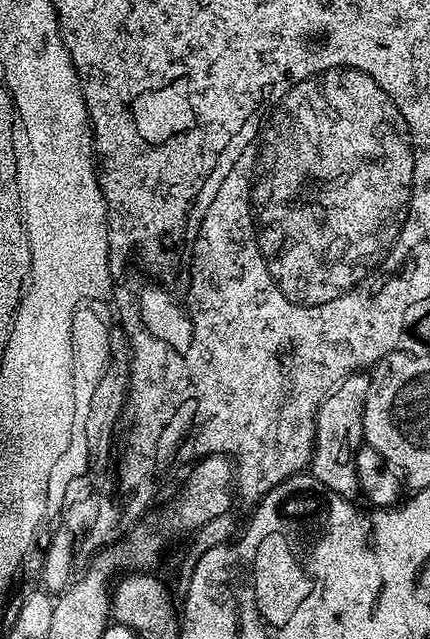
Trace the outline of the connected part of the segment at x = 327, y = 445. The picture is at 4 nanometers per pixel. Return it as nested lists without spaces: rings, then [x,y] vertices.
[[[356,373],[341,381],[341,385],[335,387],[315,414],[315,451],[311,455],[309,473],[317,481],[321,481],[321,485],[333,489],[333,493],[346,499],[360,494],[355,452],[365,443],[363,410],[365,397],[369,393],[370,380],[370,374]]]

